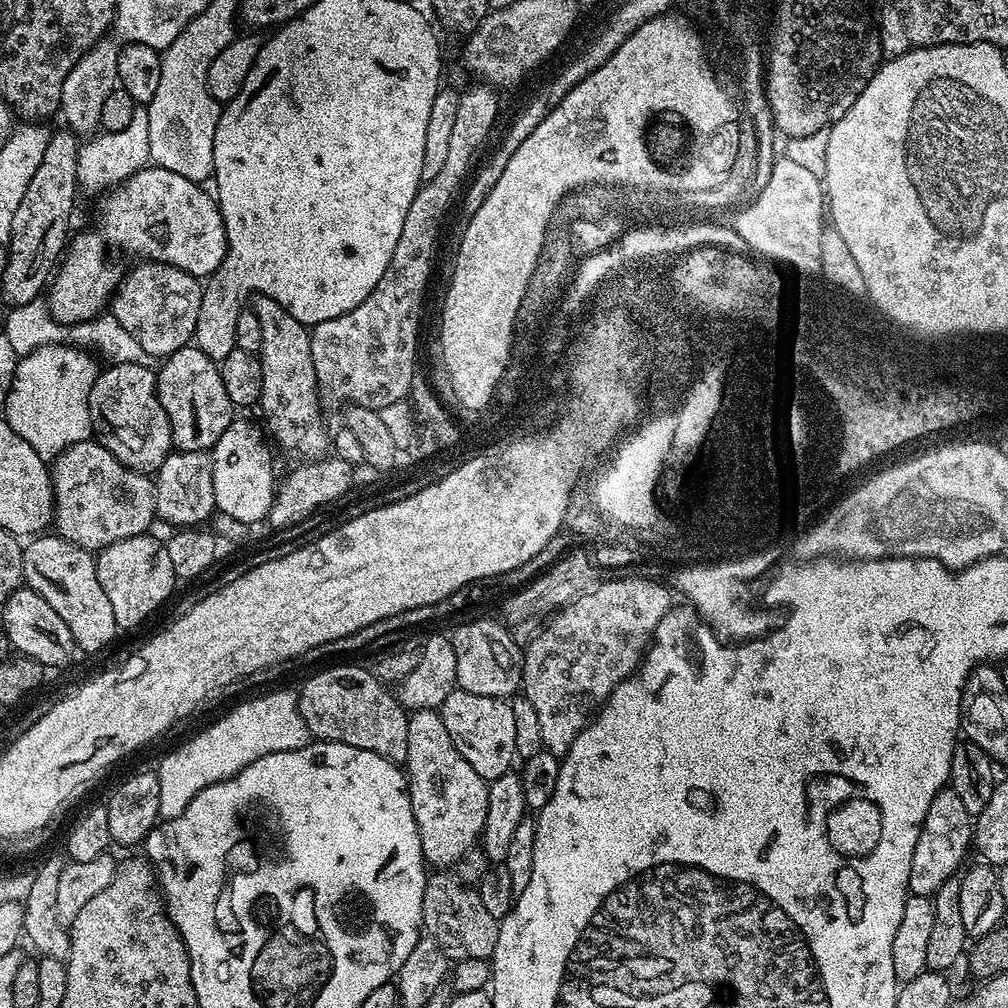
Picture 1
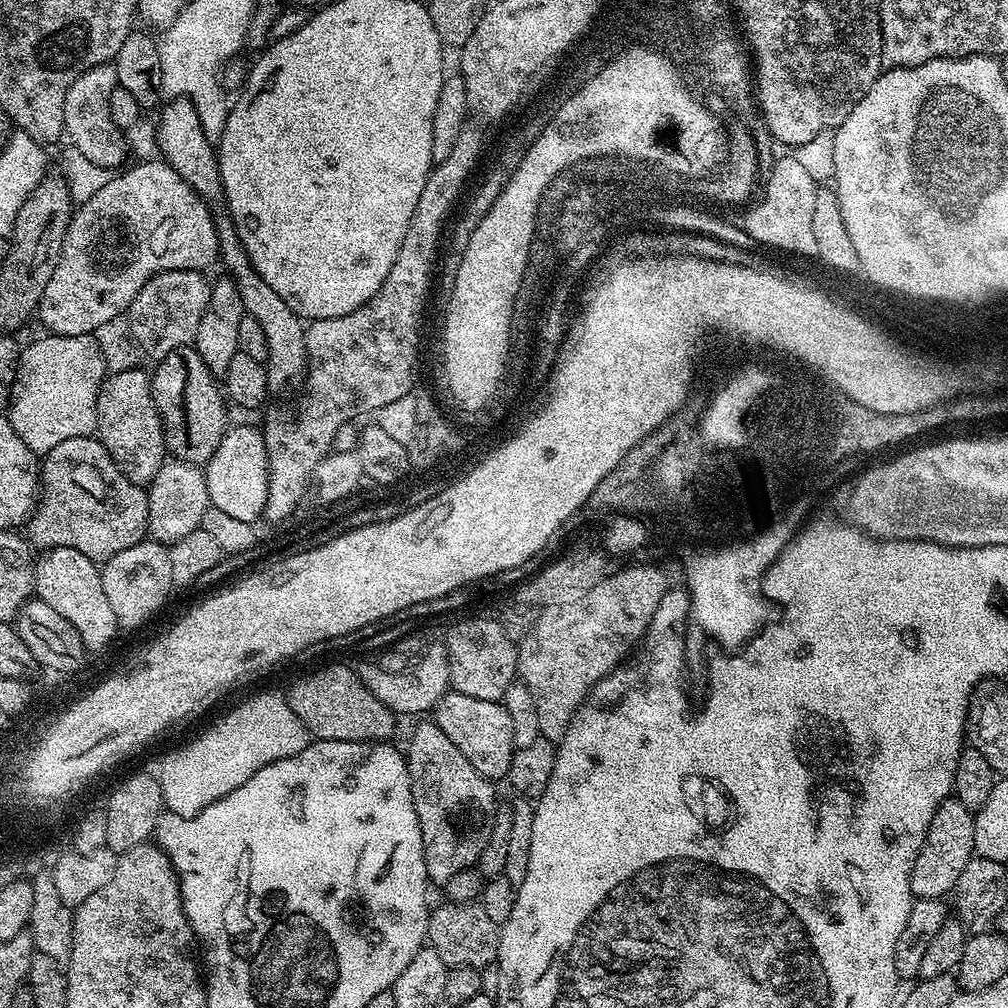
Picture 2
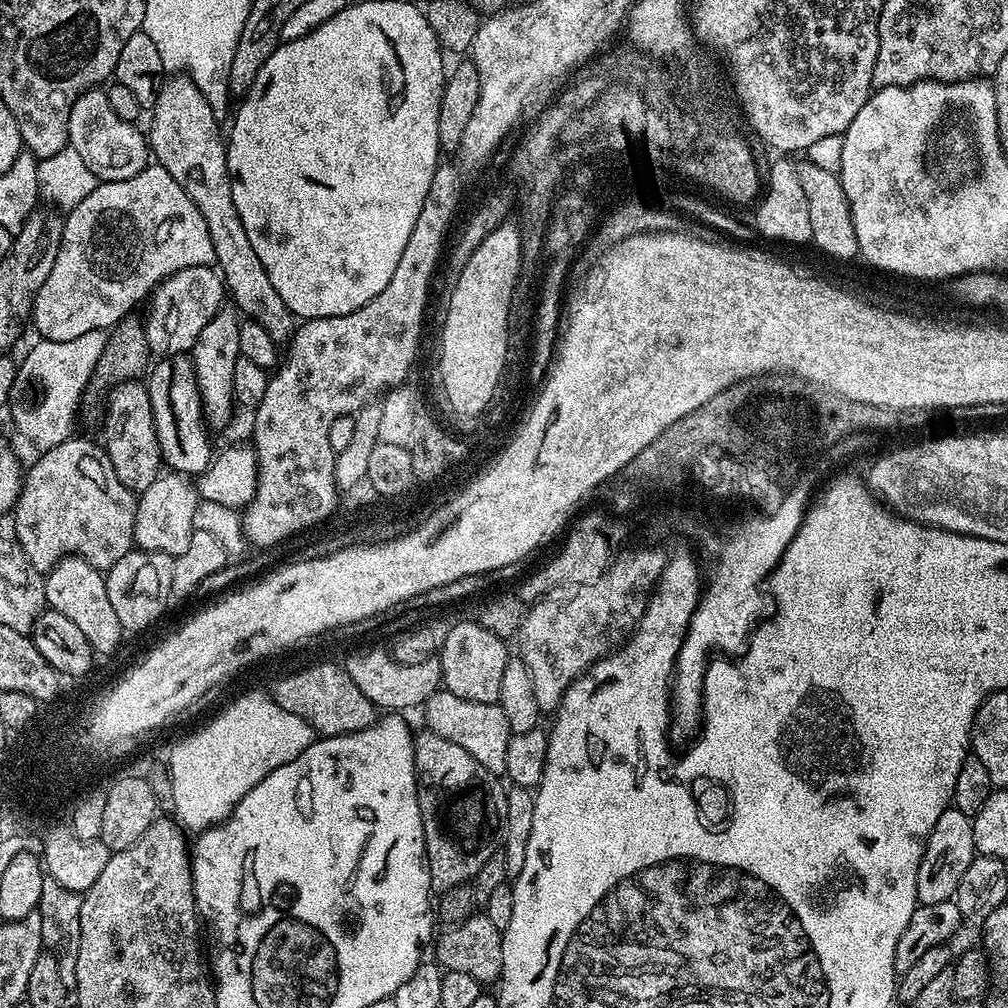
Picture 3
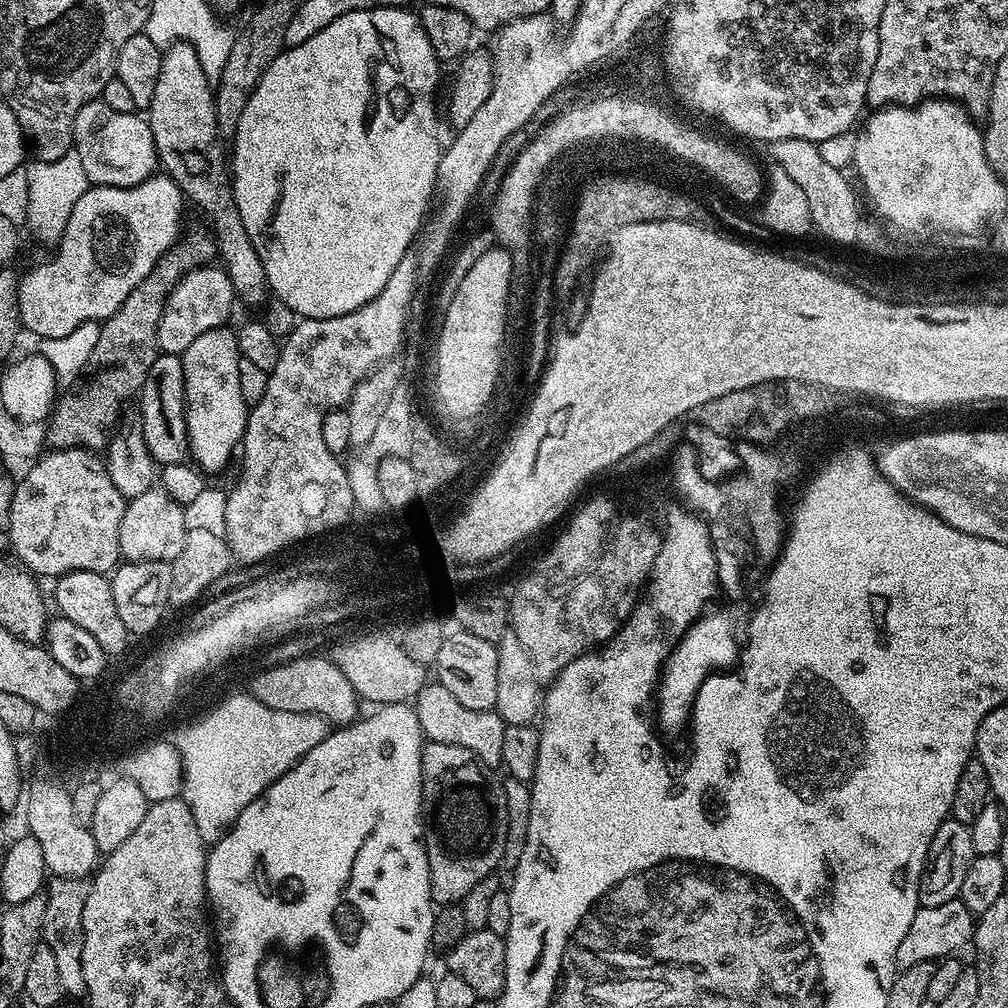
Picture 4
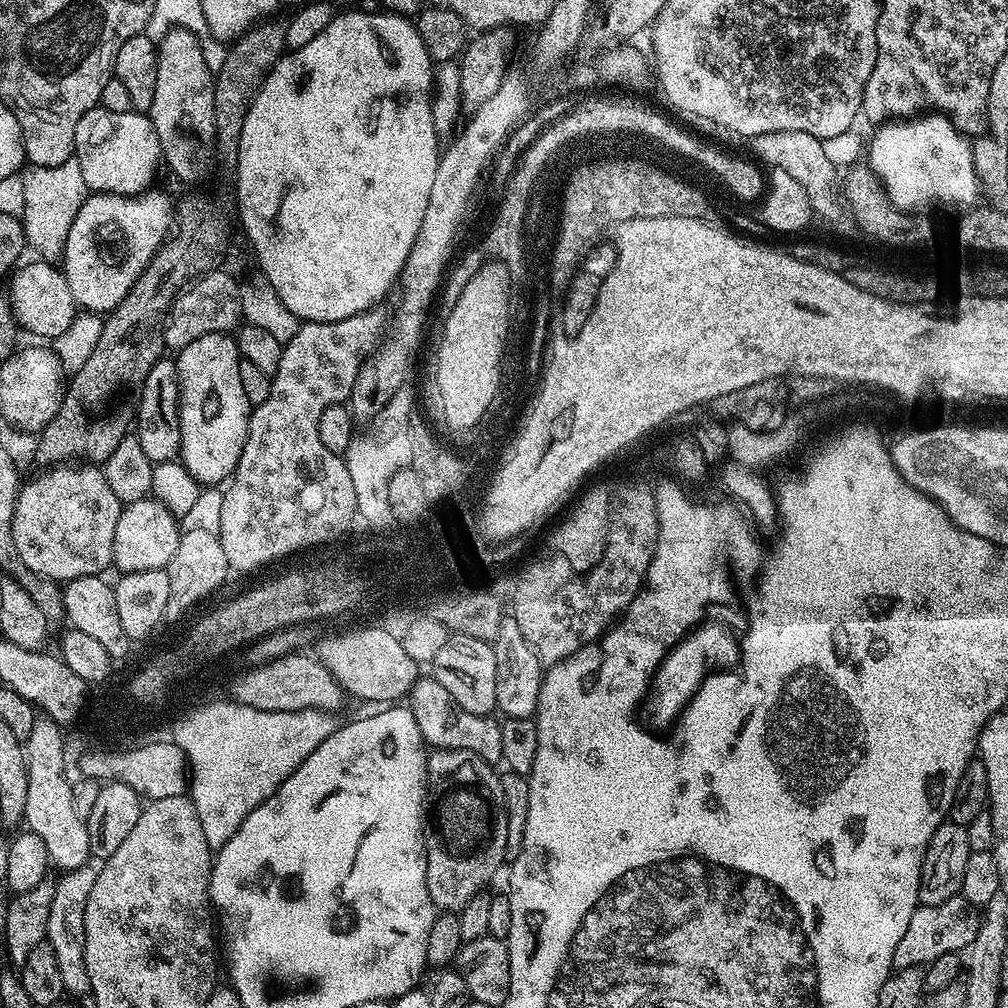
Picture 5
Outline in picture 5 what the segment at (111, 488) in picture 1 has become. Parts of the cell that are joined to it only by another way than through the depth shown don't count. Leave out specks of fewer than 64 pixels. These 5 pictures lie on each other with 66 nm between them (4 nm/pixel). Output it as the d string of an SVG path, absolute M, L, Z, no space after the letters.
M54 466L49 470L41 471L39 474L41 476L36 477L29 484L27 481L21 487L16 499L16 507L22 511L19 513L18 519L14 524L14 546L18 546L18 554L22 558L22 562L26 562L26 566L30 566L30 570L34 570L34 574L38 574L48 582L67 582L69 580L107 573L107 568L110 568L112 564L114 529L118 526L118 518L120 517L122 505L119 498L115 496L114 490L110 490L110 482L106 482L103 471L96 466Z

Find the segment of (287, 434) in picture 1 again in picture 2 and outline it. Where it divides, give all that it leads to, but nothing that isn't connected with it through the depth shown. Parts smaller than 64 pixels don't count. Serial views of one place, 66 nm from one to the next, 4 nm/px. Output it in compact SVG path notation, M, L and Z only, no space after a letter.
M220 214L216 216L216 233L220 243L219 263L224 263L226 271L232 275L232 280L236 283L236 292L240 295L240 304L244 307L243 311L254 318L262 326L262 331L266 334L266 350L268 358L266 367L268 370L268 390L269 393L288 392L291 388L299 389L306 376L308 366L308 351L306 350L306 331L305 321L301 320L266 282L254 270L242 242L238 238L238 230L234 226L231 216Z

